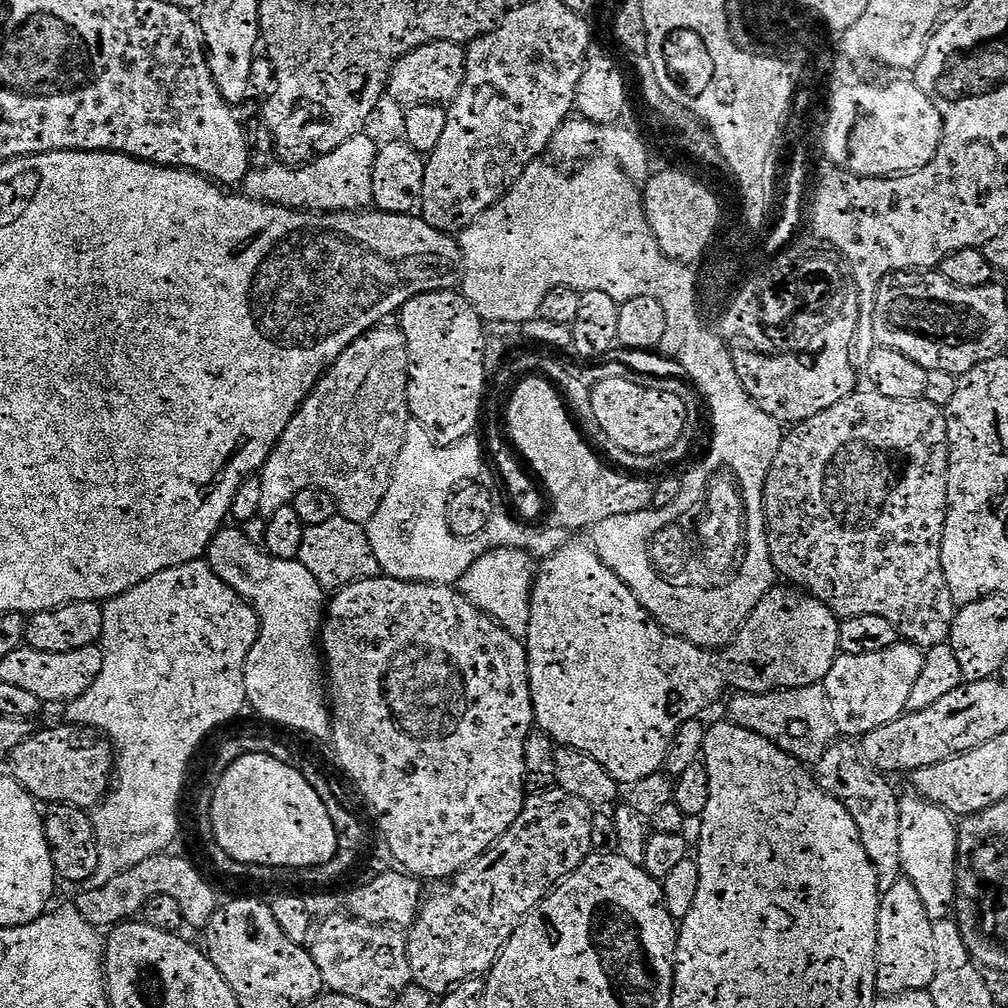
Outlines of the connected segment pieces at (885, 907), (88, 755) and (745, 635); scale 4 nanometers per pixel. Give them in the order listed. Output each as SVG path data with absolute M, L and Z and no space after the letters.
M901 878L897 880L893 888L887 889L883 893L882 899L880 901L880 917L878 918L878 946L880 947L879 953L876 958L876 991L881 997L888 996L887 998L895 998L898 996L903 996L909 992L922 992L928 990L931 983L934 982L934 978L937 976L939 964L942 962L942 956L934 952L934 934L938 930L937 925L932 925L934 923L934 917L932 917L922 902L922 898L918 894L918 890L912 883L910 883L907 878Z
M63 726L53 732L40 732L28 737L10 757L11 776L38 802L48 806L68 805L83 810L92 810L107 797L110 781L114 776L114 749L103 735L81 727Z
M792 586L780 587L773 587L771 592L765 594L758 607L748 617L748 621L744 623L734 643L727 649L729 652L728 664L726 660L726 676L731 687L733 684L734 687L740 688L736 690L770 688L773 692L779 692L820 686L830 674L837 656L841 655L841 621L831 607L803 590L797 590Z

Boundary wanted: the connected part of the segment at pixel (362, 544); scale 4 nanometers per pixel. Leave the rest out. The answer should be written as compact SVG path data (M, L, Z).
M341 516L323 523L322 526L307 527L297 559L326 590L339 590L355 581L381 575L380 564L365 527Z

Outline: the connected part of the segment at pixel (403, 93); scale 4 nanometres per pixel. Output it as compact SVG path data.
M443 40L440 43L427 44L420 47L419 50L412 52L410 55L400 59L394 69L394 73L389 76L387 97L404 108L419 105L449 105L456 100L464 84L466 50L463 45L450 43Z

